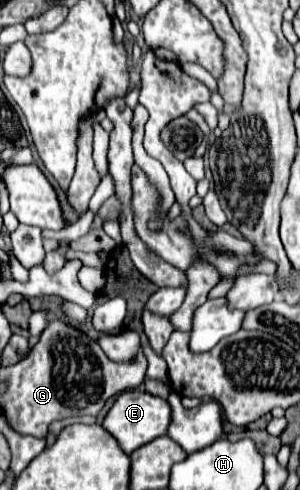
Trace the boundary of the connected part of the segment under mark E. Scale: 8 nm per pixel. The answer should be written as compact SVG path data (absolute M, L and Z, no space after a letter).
M136 388L136 390L122 392L116 398L116 402L110 408L110 412L106 414L102 426L118 440L122 450L132 454L132 450L152 442L158 436L164 436L168 430L168 422L172 422L172 406L168 406L168 400L156 398L156 396L148 394L146 390Z

